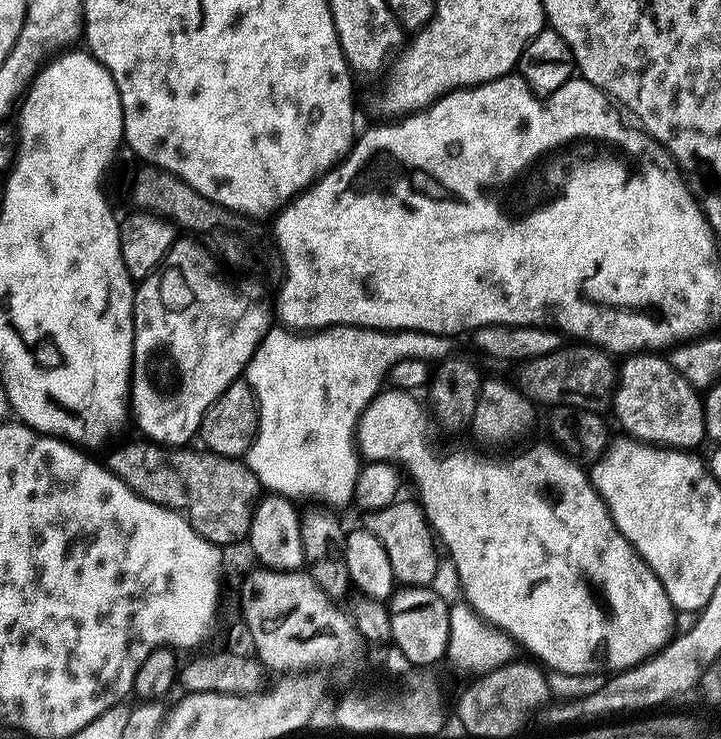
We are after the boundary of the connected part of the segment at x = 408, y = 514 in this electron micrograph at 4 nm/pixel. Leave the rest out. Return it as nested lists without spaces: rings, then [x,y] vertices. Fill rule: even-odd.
[[[400,498],[384,509],[371,513],[367,517],[366,527],[374,533],[378,542],[382,542],[382,550],[386,550],[386,558],[390,558],[393,581],[397,585],[409,584],[412,588],[424,588],[435,578],[440,568],[440,560],[436,557],[438,544],[423,507],[415,499],[412,500]]]

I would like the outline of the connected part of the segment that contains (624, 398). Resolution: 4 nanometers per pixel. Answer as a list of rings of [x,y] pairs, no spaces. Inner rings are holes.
[[[632,354],[628,360],[618,368],[618,379],[611,397],[610,404],[616,407],[616,416],[620,424],[625,428],[631,439],[639,440],[646,444],[661,448],[674,448],[677,450],[696,450],[700,443],[705,443],[704,431],[704,401],[701,393],[670,366],[667,359],[660,354]]]

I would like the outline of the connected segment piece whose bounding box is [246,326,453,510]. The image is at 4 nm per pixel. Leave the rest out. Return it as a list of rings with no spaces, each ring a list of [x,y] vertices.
[[[284,326],[269,328],[268,333],[261,338],[259,346],[256,347],[256,353],[252,355],[252,361],[248,363],[246,369],[248,385],[254,390],[256,401],[260,407],[260,425],[246,457],[248,468],[260,479],[261,485],[269,493],[277,496],[287,496],[289,498],[301,496],[304,500],[321,500],[322,503],[329,504],[330,507],[328,508],[332,510],[336,510],[334,508],[344,508],[347,504],[351,505],[355,494],[355,482],[362,467],[362,460],[356,457],[356,452],[358,453],[356,430],[360,422],[360,415],[372,403],[372,399],[381,392],[383,384],[380,383],[386,380],[386,374],[391,373],[392,367],[397,362],[400,360],[426,360],[429,362],[447,360],[453,351],[452,343],[453,341],[449,337],[436,336],[432,332],[406,332],[403,330],[337,326],[327,330],[316,330],[311,334],[297,334]]]

